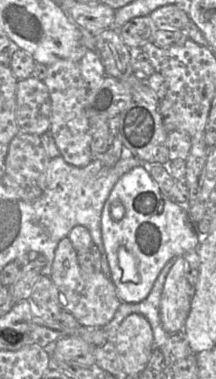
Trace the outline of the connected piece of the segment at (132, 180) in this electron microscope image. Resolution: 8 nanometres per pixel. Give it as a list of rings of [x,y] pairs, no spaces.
[[[143,166],[125,173],[112,188],[102,209],[101,232],[111,280],[126,303],[143,301],[167,262],[196,250],[200,243],[186,209],[163,196]]]

